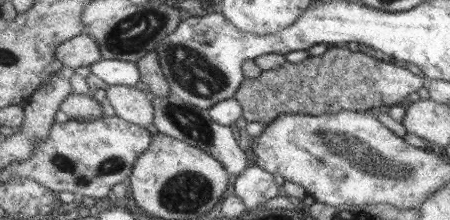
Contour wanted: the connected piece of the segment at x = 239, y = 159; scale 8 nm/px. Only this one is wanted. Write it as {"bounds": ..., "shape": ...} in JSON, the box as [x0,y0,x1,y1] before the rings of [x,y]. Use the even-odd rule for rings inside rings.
{"bounds":[149,94,248,177],"shape":[[[172,94],[161,98],[152,97],[149,100],[152,102],[152,110],[154,111],[152,124],[159,134],[192,144],[193,147],[208,152],[210,156],[213,156],[224,166],[229,175],[236,175],[237,177],[248,166],[248,154],[245,154],[235,143],[236,140],[229,130],[230,126],[215,123],[209,117],[206,109],[199,109],[190,103],[185,103]]]}

